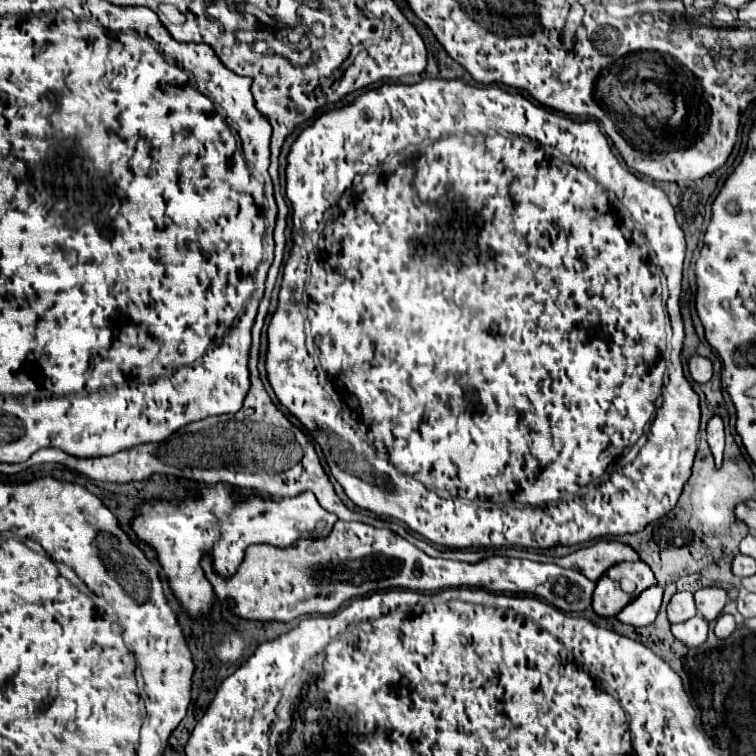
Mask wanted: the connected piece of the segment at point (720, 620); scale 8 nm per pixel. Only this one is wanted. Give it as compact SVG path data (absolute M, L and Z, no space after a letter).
M721 615L721 617L717 617L717 621L715 621L715 635L719 637L719 639L727 639L727 637L731 637L731 633L735 631L735 619L733 619L733 615Z

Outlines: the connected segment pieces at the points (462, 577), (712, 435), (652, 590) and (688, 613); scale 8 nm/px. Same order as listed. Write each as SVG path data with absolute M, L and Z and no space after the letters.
M337 521L329 537L315 541L303 539L295 547L287 549L277 549L273 545L251 545L245 561L229 579L213 573L209 557L203 559L203 569L217 597L223 603L227 597L235 601L235 615L257 621L291 621L309 613L335 613L341 603L387 587L413 591L479 587L487 591L527 593L545 599L565 613L591 607L595 589L595 583L579 571L563 569L553 563L535 563L529 559L513 559L503 555L493 555L477 563L431 559L397 533L389 529L375 529L359 521Z
M711 417L707 423L707 443L711 447L711 453L715 457L715 465L721 467L723 459L723 445L725 445L725 433L723 433L723 421L721 417Z
M653 585L645 589L635 601L631 601L625 609L617 613L617 619L625 625L635 625L643 627L655 621L659 607L661 607L661 597L663 597L663 587Z
M681 591L671 597L671 601L667 605L667 619L671 625L683 623L695 615L697 615L697 609L695 609L695 601L693 601L693 593Z

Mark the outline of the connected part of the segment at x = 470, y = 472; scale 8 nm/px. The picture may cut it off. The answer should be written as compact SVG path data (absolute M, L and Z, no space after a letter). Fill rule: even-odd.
M427 77L415 85L381 85L363 93L355 103L333 109L317 117L299 139L293 143L289 157L287 157L287 197L293 205L292 219L295 229L292 229L293 246L291 257L288 257L283 272L283 282L278 296L277 308L272 315L267 335L269 335L269 351L267 351L267 375L273 385L273 391L283 407L295 415L303 427L311 433L311 437L321 445L323 455L329 463L333 477L343 485L347 497L361 509L367 509L375 515L385 515L403 521L409 529L423 535L425 539L433 541L435 545L447 549L483 549L483 547L525 547L525 549L549 549L557 545L577 545L587 543L599 537L617 537L627 533L643 531L651 521L669 513L679 495L683 485L687 483L697 451L697 433L699 433L699 397L691 389L689 381L683 377L679 353L683 347L683 321L679 313L679 295L681 295L681 273L683 273L683 259L685 259L685 237L681 227L675 221L675 211L663 193L653 183L637 179L631 171L621 167L617 157L613 155L605 135L599 131L595 121L573 121L569 117L561 117L551 113L549 109L531 103L521 93L507 93L495 85L491 87L475 87L467 85L459 79L445 81ZM667 369L668 381L663 385ZM663 397L663 405L657 409L657 399ZM649 425L649 435L643 445L639 445L645 427Z

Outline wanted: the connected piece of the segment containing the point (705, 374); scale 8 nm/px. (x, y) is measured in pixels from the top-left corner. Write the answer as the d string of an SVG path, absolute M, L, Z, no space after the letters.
M695 355L689 359L689 375L695 383L707 383L713 375L713 365L709 359L701 357L701 355Z

